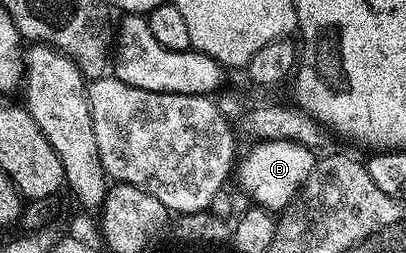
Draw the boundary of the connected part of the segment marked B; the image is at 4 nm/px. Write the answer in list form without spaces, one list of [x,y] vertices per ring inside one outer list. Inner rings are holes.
[[[260,141],[249,146],[251,149],[236,165],[238,185],[251,197],[255,206],[271,211],[281,211],[298,194],[308,175],[314,170],[315,150],[294,141]]]

